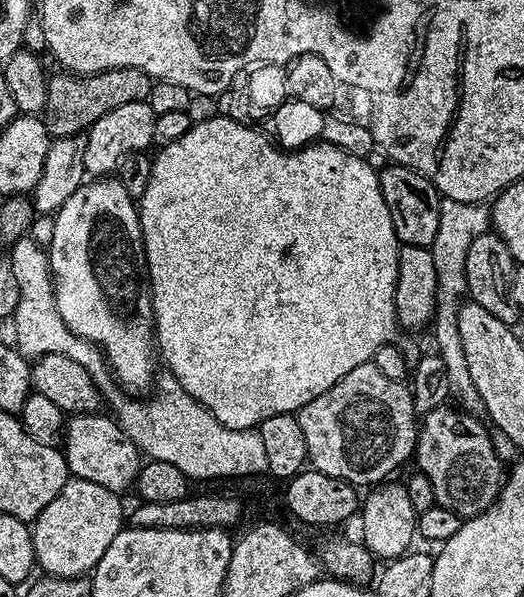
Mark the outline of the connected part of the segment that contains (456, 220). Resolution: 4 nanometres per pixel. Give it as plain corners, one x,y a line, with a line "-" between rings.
442,198
438,232
430,247
437,275
437,307
431,321
431,332
433,331
436,345
434,348
438,355
443,357
443,363
447,368
449,399
456,405
456,408
477,418
485,415
486,406
483,405
479,389
476,388
471,373
468,372
467,357
464,356
462,338
459,334
458,315
468,294
466,289
467,252
477,237
490,230
491,224
492,212
488,204

